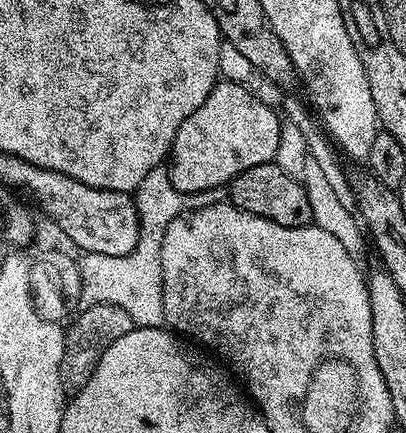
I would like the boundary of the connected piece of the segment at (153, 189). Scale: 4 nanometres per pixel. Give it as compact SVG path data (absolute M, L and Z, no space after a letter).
M159 166L148 170L144 182L133 193L134 205L140 222L140 238L136 250L127 256L109 256L95 252L83 255L80 260L82 285L78 308L91 308L101 304L120 306L128 313L135 326L140 328L161 328L166 324L164 314L164 294L162 293L162 267L160 266L160 246L170 223L187 211L187 197L172 186L170 169Z

